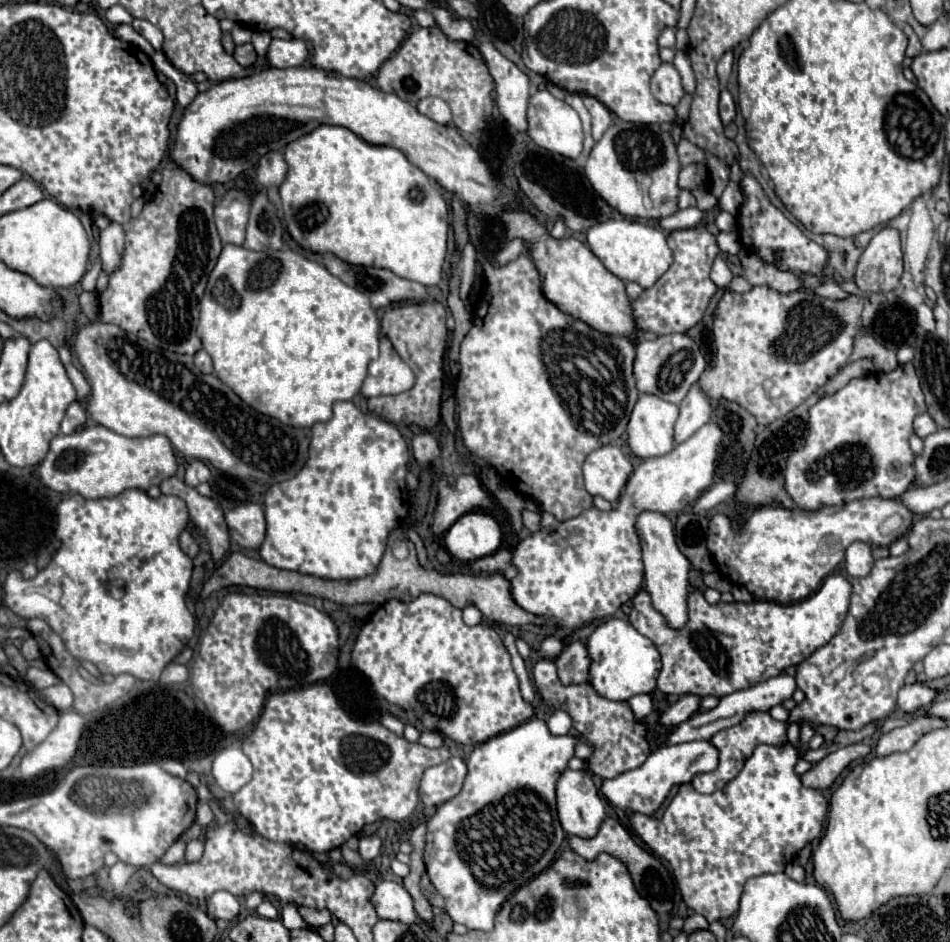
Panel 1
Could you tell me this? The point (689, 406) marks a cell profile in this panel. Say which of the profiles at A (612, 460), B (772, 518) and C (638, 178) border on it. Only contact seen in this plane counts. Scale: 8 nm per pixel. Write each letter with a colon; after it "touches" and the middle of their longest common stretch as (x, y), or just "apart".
A: apart
B: apart
C: apart

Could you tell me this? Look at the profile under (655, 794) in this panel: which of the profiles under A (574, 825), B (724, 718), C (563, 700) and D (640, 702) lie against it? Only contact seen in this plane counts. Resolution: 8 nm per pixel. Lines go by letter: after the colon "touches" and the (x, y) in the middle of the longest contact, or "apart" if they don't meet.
A: touches (601, 794)
B: touches (687, 741)
C: touches (629, 770)
D: apart

